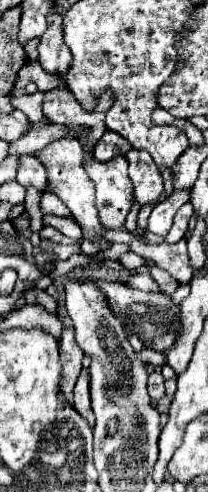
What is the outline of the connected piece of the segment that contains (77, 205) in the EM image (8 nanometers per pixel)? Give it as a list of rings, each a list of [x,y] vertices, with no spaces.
[[[58,139],[56,143],[50,143],[50,147],[42,149],[36,155],[46,171],[48,171],[48,187],[46,191],[52,191],[58,195],[58,199],[70,209],[72,217],[78,221],[84,233],[102,233],[106,231],[98,219],[98,209],[94,207],[94,183],[90,183],[90,177],[86,175],[86,169],[82,167],[84,159],[84,147],[78,139]]]

